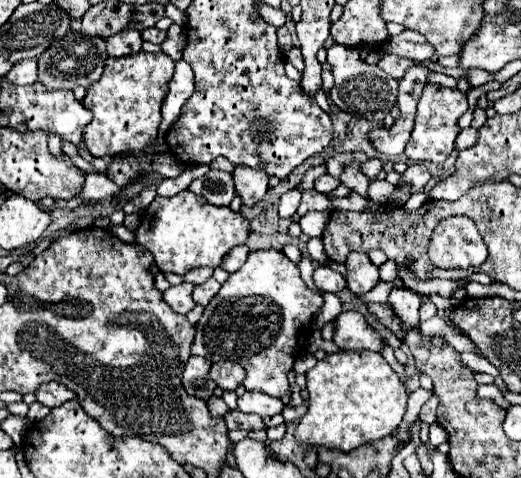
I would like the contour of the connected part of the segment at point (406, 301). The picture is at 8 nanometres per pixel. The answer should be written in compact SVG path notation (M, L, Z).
M394 288L388 296L388 300L392 300L392 306L396 308L396 316L400 316L404 320L404 324L408 324L412 328L412 324L418 324L418 308L422 304L420 294L416 294L410 288Z

